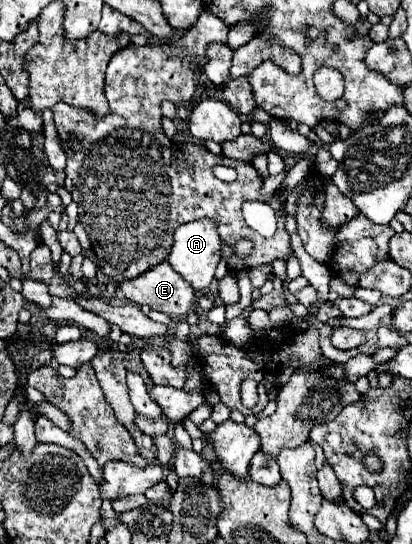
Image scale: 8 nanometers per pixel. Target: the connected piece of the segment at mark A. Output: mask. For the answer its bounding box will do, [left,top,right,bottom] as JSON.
[167,219,221,291]

